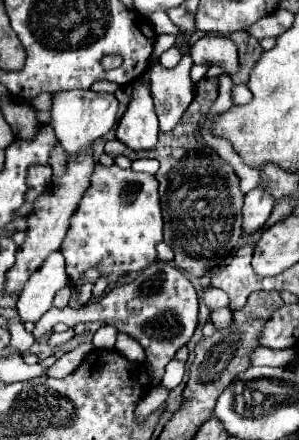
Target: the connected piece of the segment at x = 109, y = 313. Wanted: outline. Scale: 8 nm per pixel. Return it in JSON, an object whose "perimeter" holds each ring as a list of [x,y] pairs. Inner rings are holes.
{"perimeter":[[[151,264],[145,270],[141,270],[131,284],[117,286],[101,300],[89,302],[79,310],[75,308],[75,318],[81,324],[95,320],[115,324],[119,332],[133,336],[145,348],[153,376],[161,380],[167,362],[173,360],[177,350],[191,340],[197,328],[197,312],[199,312],[199,300],[191,280],[175,266]]]}

